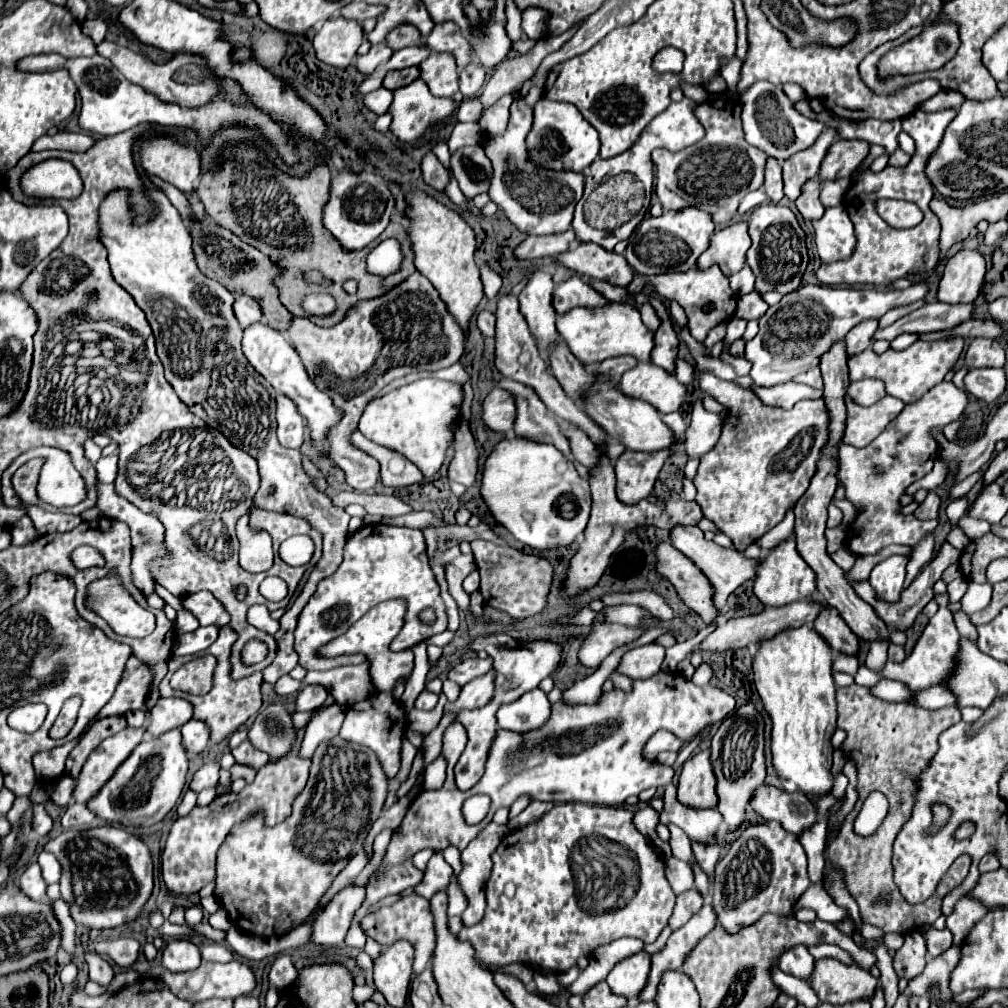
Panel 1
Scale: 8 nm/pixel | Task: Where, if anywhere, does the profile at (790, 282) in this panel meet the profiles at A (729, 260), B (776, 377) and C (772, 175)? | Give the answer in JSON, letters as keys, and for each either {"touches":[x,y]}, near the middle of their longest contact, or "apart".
{"A":{"touches":[750,239]},"B":{"touches":[794,290]},"C":{"touches":[774,201]}}

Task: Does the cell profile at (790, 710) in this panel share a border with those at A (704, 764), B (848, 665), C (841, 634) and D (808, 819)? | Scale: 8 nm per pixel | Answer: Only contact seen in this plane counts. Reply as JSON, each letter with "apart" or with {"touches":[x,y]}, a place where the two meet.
{"A":"apart","B":{"touches":[831,661]},"C":{"touches":[823,638]},"D":{"touches":[804,793]}}

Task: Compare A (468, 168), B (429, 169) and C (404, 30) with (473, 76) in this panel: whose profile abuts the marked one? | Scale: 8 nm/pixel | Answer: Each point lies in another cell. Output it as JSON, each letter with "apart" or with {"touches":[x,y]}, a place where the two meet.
{"A":"apart","B":"apart","C":"apart"}

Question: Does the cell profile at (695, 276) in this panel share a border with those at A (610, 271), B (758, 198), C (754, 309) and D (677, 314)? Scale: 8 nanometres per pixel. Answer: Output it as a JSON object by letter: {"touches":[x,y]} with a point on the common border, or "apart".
{"A":{"touches":[632,280]},"B":"apart","C":{"touches":[735,306]},"D":{"touches":[682,309]}}

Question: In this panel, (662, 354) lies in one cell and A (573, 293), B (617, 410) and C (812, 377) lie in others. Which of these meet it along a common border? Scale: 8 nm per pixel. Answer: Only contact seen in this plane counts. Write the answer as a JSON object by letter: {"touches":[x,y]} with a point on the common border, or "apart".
{"A":"apart","B":"apart","C":"apart"}

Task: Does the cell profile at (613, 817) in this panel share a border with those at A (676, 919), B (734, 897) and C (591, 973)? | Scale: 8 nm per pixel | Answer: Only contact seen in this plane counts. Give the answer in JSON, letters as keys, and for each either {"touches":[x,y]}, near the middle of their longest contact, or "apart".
{"A":{"touches":[672,910]},"B":"apart","C":{"touches":[616,940]}}

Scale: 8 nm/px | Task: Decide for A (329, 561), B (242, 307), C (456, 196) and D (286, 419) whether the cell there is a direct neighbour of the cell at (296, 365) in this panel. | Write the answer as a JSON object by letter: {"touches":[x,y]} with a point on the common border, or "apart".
{"A":{"touches":[254,367]},"B":{"touches":[252,324]},"C":"apart","D":{"touches":[295,404]}}

